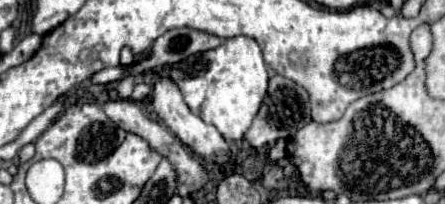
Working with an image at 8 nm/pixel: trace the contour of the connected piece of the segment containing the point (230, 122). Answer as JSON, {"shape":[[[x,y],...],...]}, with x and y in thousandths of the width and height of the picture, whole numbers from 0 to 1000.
{"shape":[[[526,176],[526,186],[503,196],[490,235],[422,275],[418,294],[409,294],[400,314],[378,324],[373,363],[413,461],[413,490],[418,490],[422,529],[440,569],[449,569],[463,608],[485,618],[485,637],[508,686],[539,686],[548,667],[548,647],[562,627],[571,569],[580,559],[580,529],[584,529],[584,510],[598,471],[598,431],[602,431],[602,333],[593,314],[589,245],[584,245],[580,206],[571,186],[557,186],[557,176]]]}

